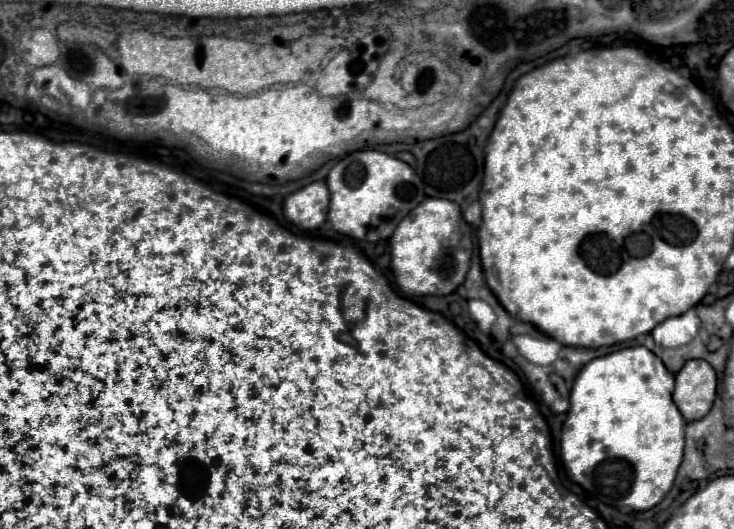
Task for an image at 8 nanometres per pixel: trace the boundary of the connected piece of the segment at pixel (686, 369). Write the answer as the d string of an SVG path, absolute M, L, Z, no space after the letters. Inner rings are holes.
M688 360L676 374L674 404L684 420L694 422L708 414L717 390L714 368L706 360Z

